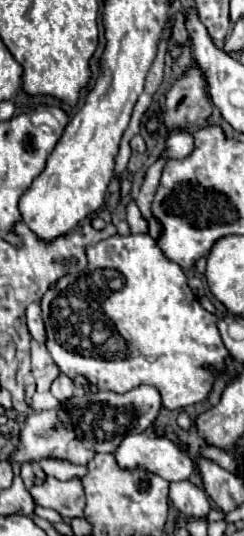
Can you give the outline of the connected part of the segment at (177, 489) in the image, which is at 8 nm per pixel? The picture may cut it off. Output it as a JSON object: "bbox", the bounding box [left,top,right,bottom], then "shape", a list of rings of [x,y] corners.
{"bbox":[169,480,211,518],"shape":[[[189,480],[173,482],[171,488],[169,488],[169,498],[171,498],[173,506],[175,506],[183,516],[207,518],[207,514],[211,512],[207,494],[205,494],[203,490],[199,490],[195,484],[191,484]]]}

